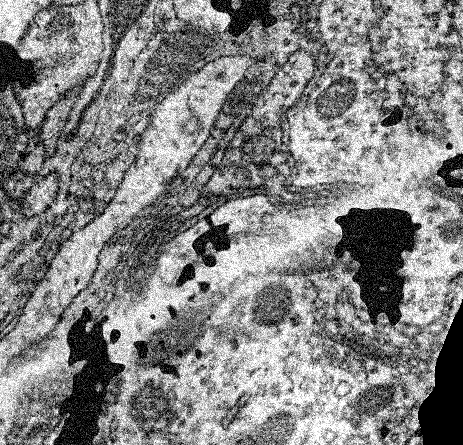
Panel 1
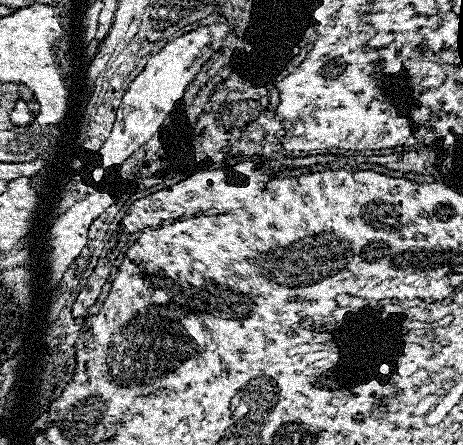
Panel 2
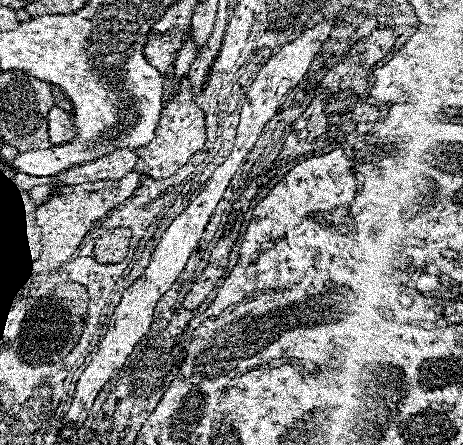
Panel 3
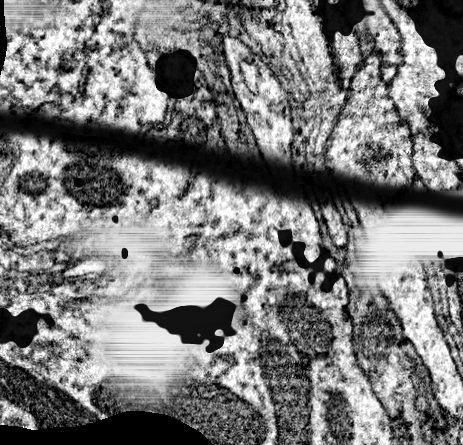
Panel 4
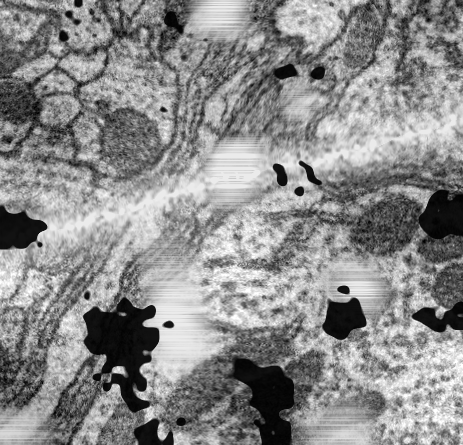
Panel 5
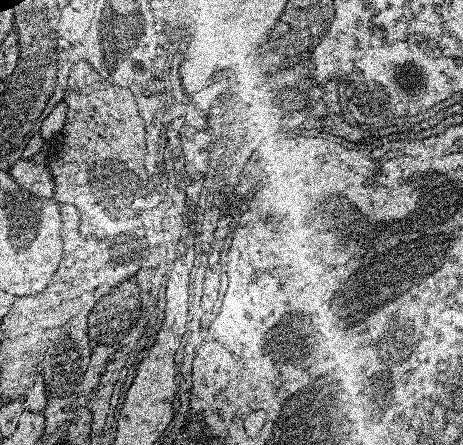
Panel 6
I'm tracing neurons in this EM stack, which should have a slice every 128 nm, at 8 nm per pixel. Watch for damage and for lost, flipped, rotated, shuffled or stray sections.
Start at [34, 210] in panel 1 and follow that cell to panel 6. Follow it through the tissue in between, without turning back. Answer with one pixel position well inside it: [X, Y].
[98, 163]

